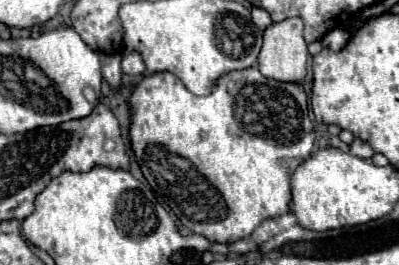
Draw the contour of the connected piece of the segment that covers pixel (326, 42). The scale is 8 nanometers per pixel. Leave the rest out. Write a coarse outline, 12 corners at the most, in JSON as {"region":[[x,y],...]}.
{"region":[[334,28],[322,38],[322,46],[342,50],[350,34],[344,28]]}

